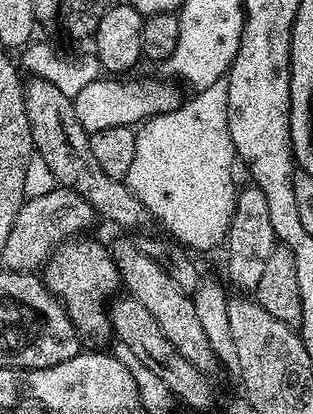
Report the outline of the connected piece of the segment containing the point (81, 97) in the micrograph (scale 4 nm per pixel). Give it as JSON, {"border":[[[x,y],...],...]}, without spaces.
{"border":[[[99,76],[96,81],[87,84],[87,88],[83,88],[83,92],[79,92],[73,98],[75,116],[79,116],[79,124],[83,124],[83,128],[90,135],[116,126],[136,127],[160,114],[175,112],[175,108],[179,108],[182,104],[183,95],[176,90],[178,87],[172,81],[169,81],[170,83],[153,80],[147,82],[125,81],[129,80]]]}

